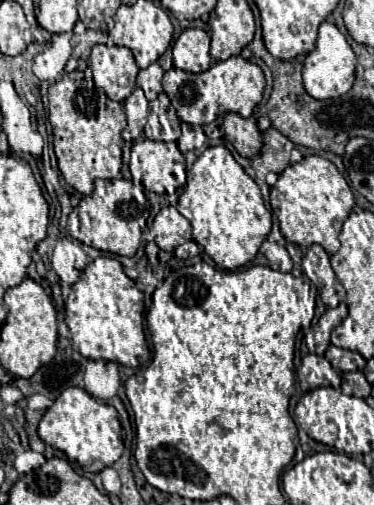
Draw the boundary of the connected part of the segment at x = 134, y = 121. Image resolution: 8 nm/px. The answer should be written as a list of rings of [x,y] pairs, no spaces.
[[[134,89],[132,95],[124,101],[124,111],[126,111],[126,119],[128,119],[128,127],[126,131],[132,135],[132,139],[138,139],[144,131],[146,125],[146,117],[148,117],[148,101],[144,97],[142,89]]]

